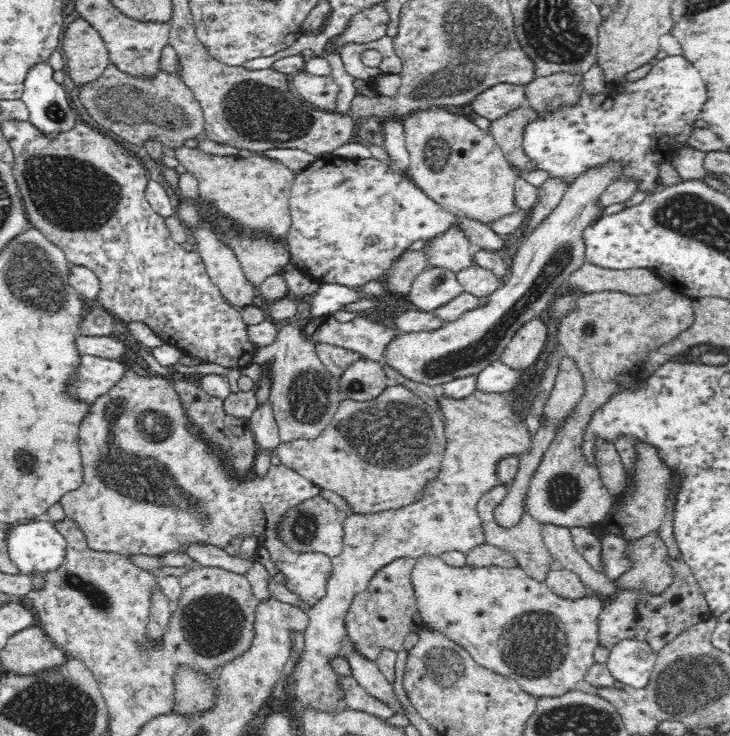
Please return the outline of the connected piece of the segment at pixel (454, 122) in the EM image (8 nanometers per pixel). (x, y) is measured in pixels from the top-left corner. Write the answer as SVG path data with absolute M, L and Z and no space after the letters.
M442 106L411 112L403 118L403 125L410 161L406 170L408 178L431 200L458 216L482 221L487 225L494 220L500 220L502 216L519 211L525 218L528 217L528 211L520 210L515 204L513 190L519 175L504 156L490 130L484 130L468 117L454 114Z

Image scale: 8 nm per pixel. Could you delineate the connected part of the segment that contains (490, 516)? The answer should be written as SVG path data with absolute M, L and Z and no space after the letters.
M500 484L492 488L492 490L488 490L478 501L476 510L482 521L485 543L512 553L519 567L523 568L526 574L529 574L534 580L544 583L546 575L557 567L557 565L555 564L554 557L552 557L543 542L541 524L532 515L529 515L526 510L523 512L518 524L510 528L500 527L494 520L494 509L500 504L501 500L504 500L506 494L508 494L508 485Z

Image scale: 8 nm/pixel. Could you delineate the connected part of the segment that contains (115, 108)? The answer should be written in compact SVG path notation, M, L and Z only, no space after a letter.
M110 63L102 72L102 76L79 86L81 87L79 106L86 108L87 119L92 120L92 124L96 124L96 128L100 128L100 132L105 132L117 142L123 140L125 146L132 145L135 152L142 152L144 142L148 139L158 141L167 151L174 150L184 146L183 144L186 144L186 140L190 140L190 138L203 137L205 132L203 110L195 99L194 93L184 84L179 71L168 75L160 68L156 72L156 76L143 78L143 76L130 76Z

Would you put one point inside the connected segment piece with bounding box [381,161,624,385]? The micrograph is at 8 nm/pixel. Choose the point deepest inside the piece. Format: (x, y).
(547, 255)

